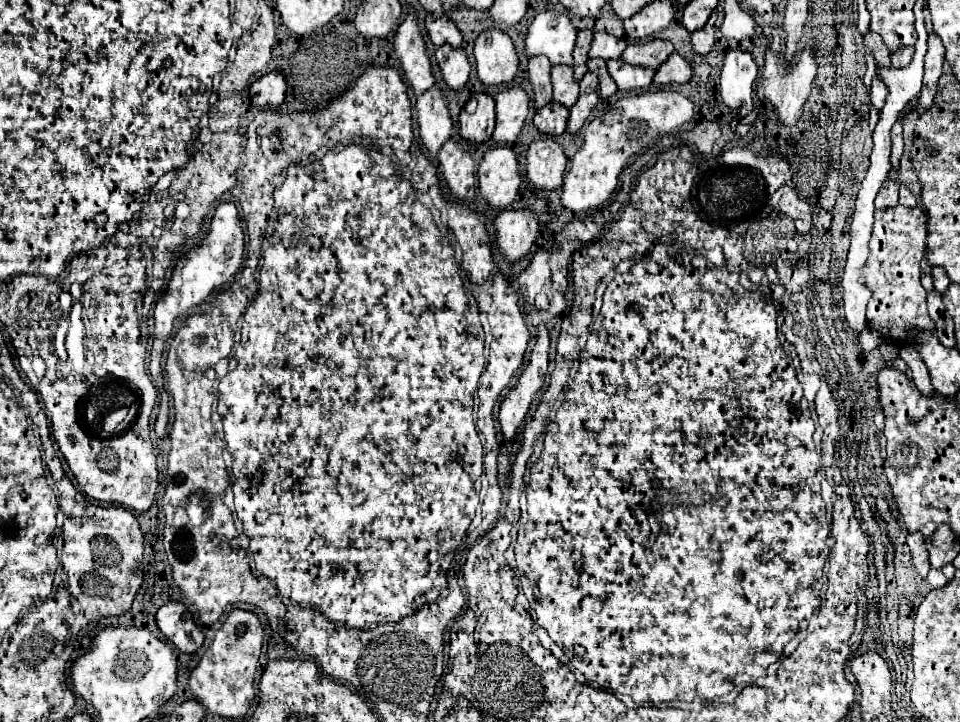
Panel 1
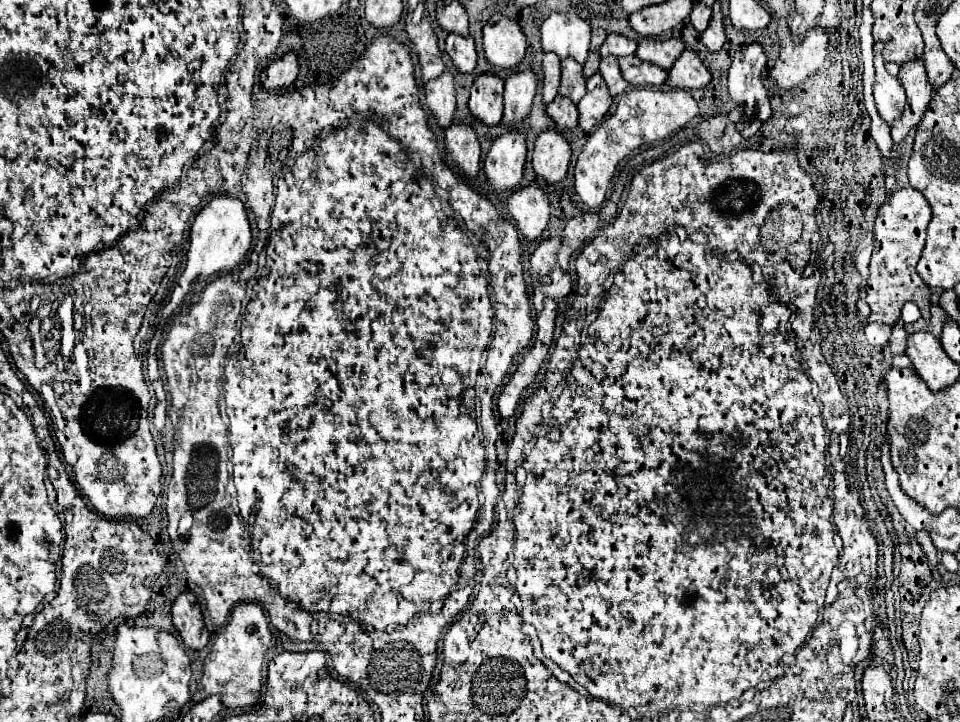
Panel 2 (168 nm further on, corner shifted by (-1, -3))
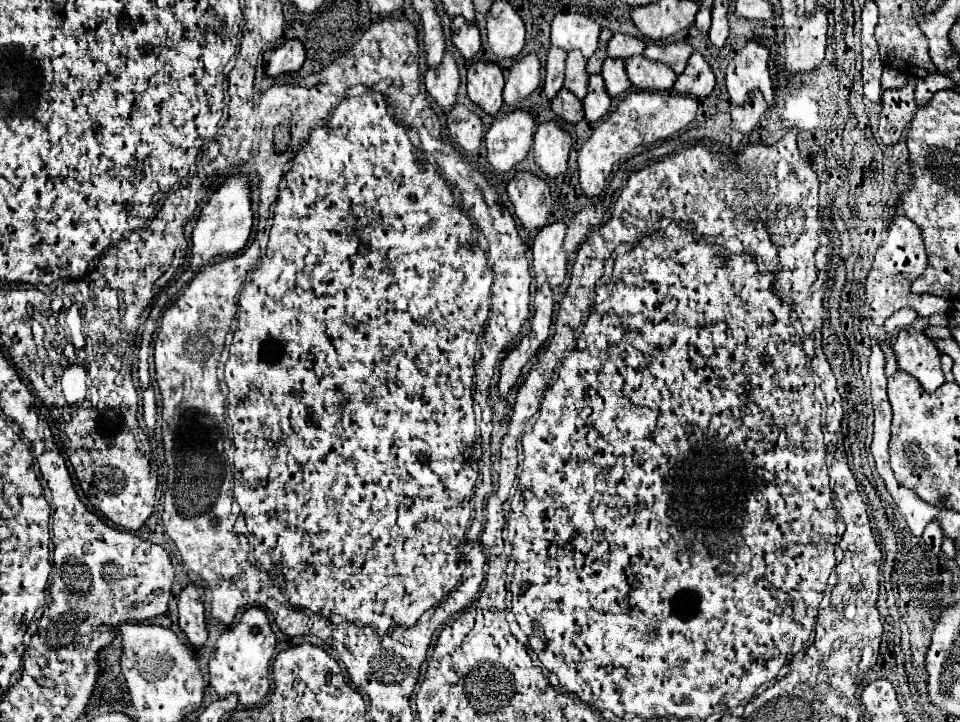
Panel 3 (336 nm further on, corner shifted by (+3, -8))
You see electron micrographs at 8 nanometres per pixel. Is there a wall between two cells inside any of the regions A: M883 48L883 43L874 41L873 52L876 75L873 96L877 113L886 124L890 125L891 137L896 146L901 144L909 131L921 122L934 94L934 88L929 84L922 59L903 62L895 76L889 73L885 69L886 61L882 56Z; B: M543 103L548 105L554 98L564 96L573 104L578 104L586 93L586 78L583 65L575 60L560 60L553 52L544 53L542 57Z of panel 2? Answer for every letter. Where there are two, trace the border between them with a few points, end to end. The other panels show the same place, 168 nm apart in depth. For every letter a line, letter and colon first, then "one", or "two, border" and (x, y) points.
A: two, border (896, 74), (904, 89), (905, 102), (900, 117), (890, 125)
B: two, border (561, 60), (559, 85), (557, 88), (558, 94)

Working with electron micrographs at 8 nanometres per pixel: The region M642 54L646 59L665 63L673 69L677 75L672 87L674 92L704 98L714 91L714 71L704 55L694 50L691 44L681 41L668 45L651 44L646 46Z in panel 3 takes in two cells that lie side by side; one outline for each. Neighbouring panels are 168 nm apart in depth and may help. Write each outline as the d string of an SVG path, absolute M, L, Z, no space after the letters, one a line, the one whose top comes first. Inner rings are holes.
M677 41L664 44L651 44L646 46L644 53L642 53L646 59L652 61L659 61L665 63L668 67L673 69L673 72L678 76L684 72L686 65L688 64L691 54L694 53L694 48L691 44Z
M694 50L684 72L677 76L672 90L686 96L708 97L714 91L715 79L714 71L704 55Z

